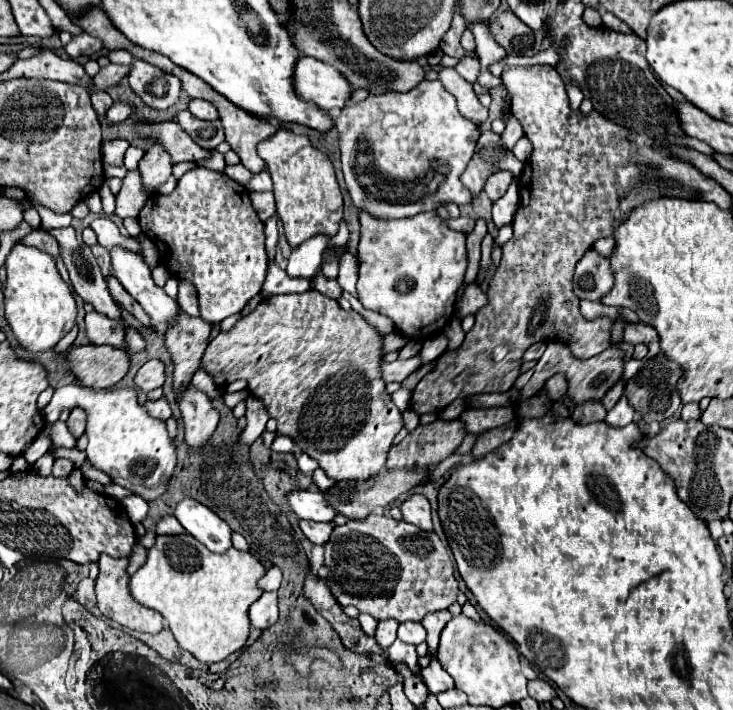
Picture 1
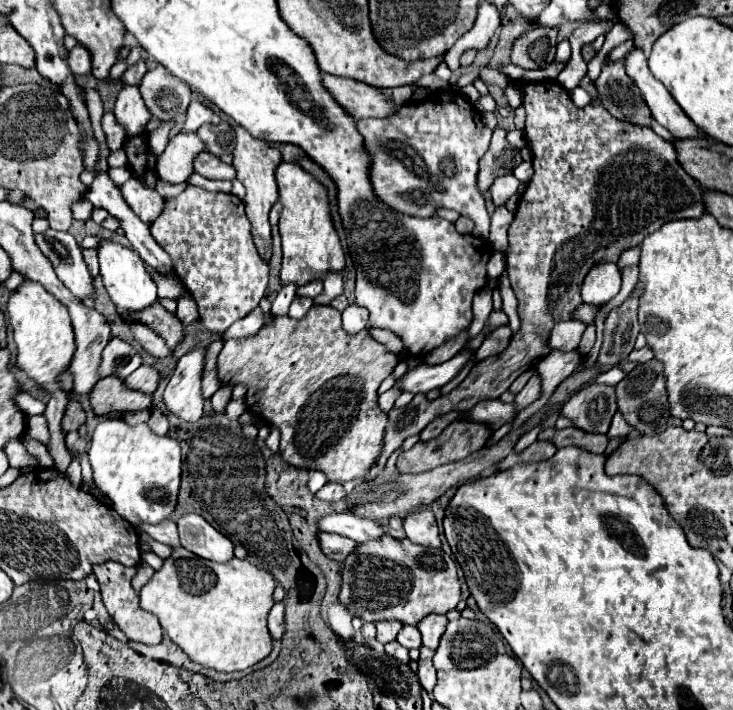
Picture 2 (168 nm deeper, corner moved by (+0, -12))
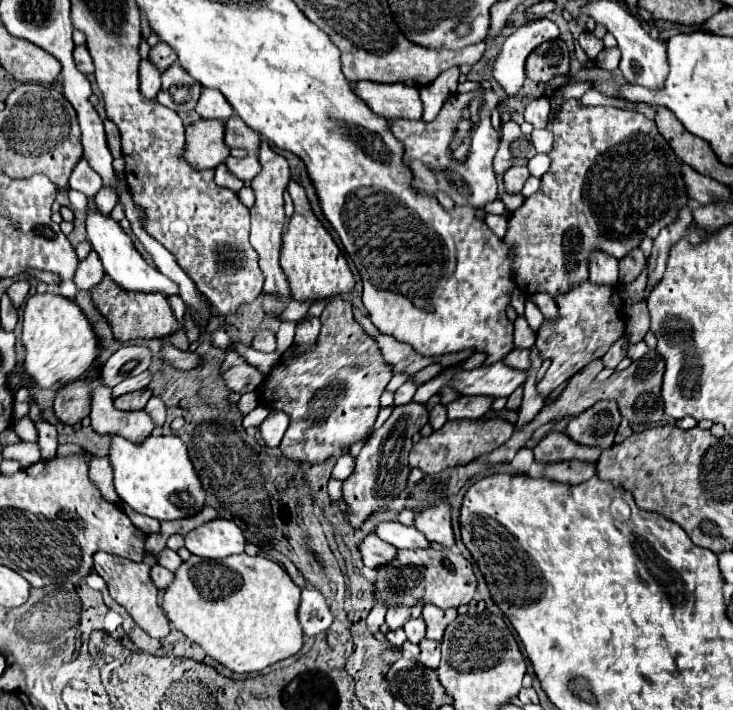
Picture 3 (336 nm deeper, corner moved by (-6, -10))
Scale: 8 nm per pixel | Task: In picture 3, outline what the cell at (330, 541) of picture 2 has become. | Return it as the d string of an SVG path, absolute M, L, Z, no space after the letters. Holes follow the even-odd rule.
M370 534L360 544L360 554L368 568L378 570L378 566L386 566L386 562L392 562L396 558L396 546L390 546L388 542L382 542L376 534Z

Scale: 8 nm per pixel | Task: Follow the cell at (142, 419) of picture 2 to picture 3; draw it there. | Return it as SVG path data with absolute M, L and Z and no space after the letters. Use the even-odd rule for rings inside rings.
M100 378L94 380L90 420L96 434L106 434L106 436L118 434L134 444L144 442L144 438L148 438L156 428L154 420L144 410L140 412L116 410L110 398L110 388L106 388L100 382Z

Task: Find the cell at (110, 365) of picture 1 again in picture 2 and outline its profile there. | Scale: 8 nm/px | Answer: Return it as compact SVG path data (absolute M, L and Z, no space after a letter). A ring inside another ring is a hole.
M116 376L100 378L92 392L88 394L92 410L96 414L110 414L110 412L136 412L136 410L148 410L152 406L152 396L134 392L126 386L122 386L122 380Z

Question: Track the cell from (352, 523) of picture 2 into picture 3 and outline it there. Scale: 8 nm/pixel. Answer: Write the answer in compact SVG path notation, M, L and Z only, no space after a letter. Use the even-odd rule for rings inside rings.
M384 522L376 528L376 536L398 546L398 548L430 548L430 542L414 526L404 526L400 522Z

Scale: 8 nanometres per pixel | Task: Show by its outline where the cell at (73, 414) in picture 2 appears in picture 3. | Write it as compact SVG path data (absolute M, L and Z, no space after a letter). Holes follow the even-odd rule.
M76 380L62 390L58 390L54 400L54 412L56 418L62 424L74 426L82 422L90 414L92 394L90 394L90 380Z

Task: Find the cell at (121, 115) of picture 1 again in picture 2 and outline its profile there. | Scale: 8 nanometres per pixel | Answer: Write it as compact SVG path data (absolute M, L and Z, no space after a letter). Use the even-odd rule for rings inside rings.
M138 86L122 88L122 92L118 94L118 100L116 100L114 116L116 116L118 124L124 128L124 134L128 140L144 134L144 128L152 116L142 102Z

